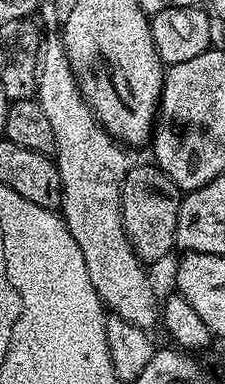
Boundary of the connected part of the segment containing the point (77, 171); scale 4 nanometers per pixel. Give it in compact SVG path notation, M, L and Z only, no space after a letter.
M58 37L48 42L46 39L39 53L37 101L53 127L53 157L63 189L61 217L73 240L77 240L81 256L85 256L89 280L93 280L93 288L97 288L104 307L114 317L150 331L151 325L161 318L157 302L155 306L155 286L147 275L148 267L135 255L123 227L121 192L129 169L128 151L97 121L74 73L62 41Z

